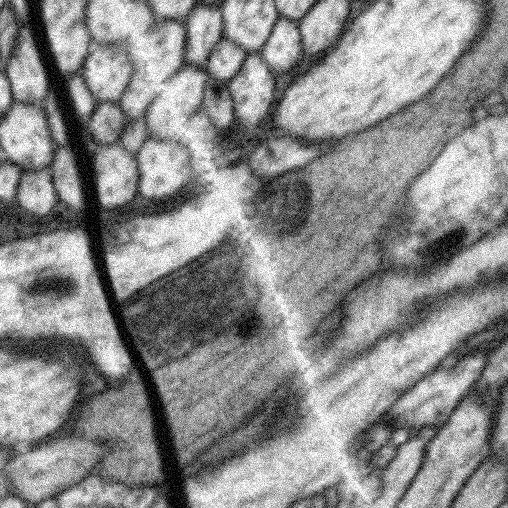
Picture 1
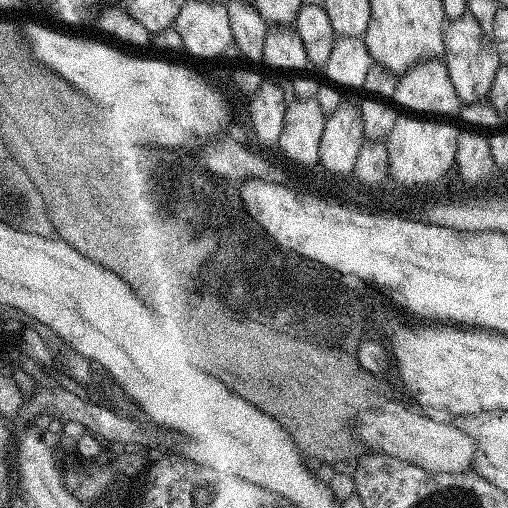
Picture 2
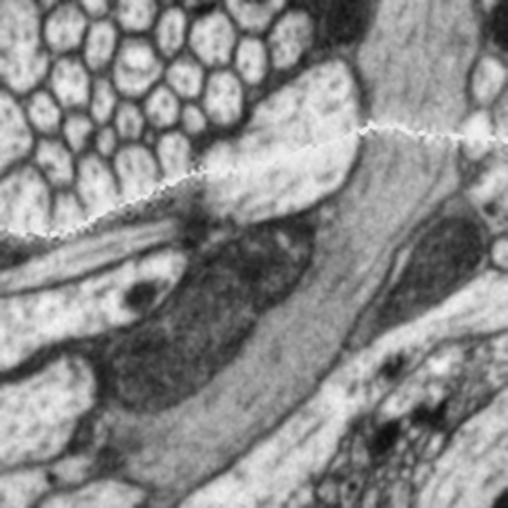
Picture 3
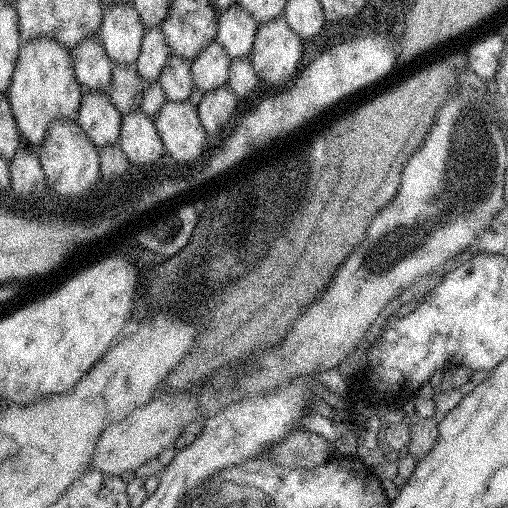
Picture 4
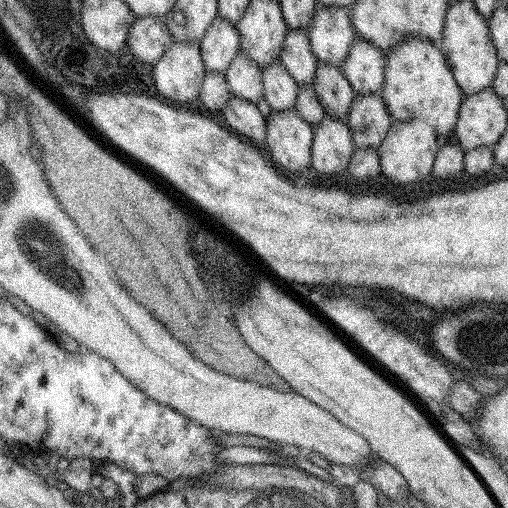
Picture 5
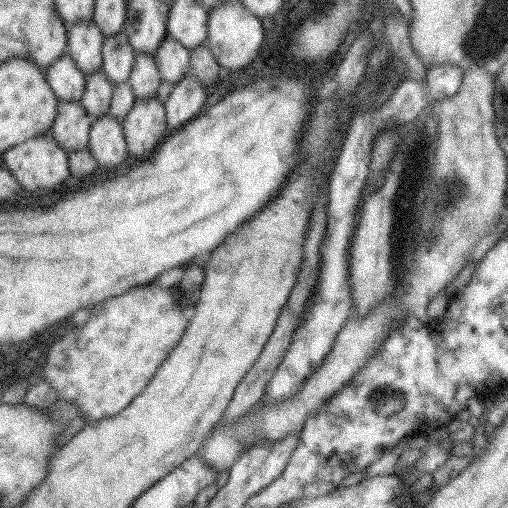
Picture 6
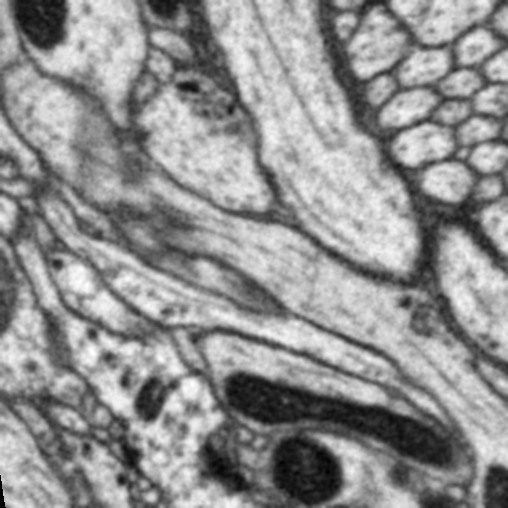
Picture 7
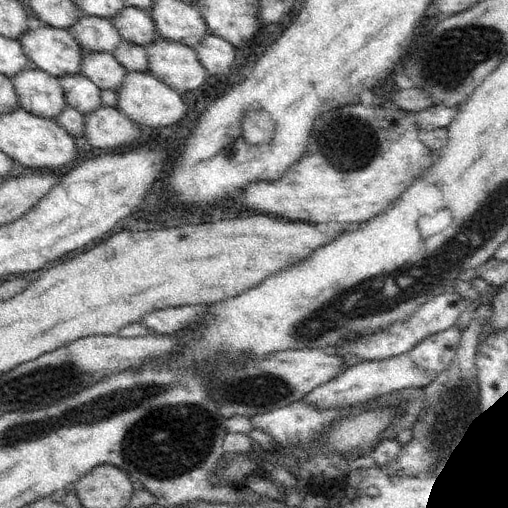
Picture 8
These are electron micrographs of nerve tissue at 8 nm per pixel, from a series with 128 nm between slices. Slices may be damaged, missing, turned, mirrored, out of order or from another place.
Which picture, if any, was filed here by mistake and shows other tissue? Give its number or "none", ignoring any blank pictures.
none

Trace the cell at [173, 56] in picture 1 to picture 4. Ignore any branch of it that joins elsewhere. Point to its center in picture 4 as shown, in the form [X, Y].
[191, 22]

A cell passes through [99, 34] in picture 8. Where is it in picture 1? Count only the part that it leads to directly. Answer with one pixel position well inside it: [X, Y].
[135, 99]

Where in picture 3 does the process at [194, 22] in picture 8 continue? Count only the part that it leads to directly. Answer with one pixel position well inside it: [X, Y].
[52, 157]

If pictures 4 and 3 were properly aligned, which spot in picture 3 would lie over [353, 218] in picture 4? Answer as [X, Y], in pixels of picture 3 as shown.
[341, 297]

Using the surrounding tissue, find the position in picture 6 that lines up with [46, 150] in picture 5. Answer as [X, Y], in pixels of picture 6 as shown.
[414, 122]

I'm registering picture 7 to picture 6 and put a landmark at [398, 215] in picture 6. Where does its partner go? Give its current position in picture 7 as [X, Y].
[326, 405]

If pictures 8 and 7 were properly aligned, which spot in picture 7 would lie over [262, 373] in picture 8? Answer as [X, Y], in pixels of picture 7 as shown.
[244, 367]

